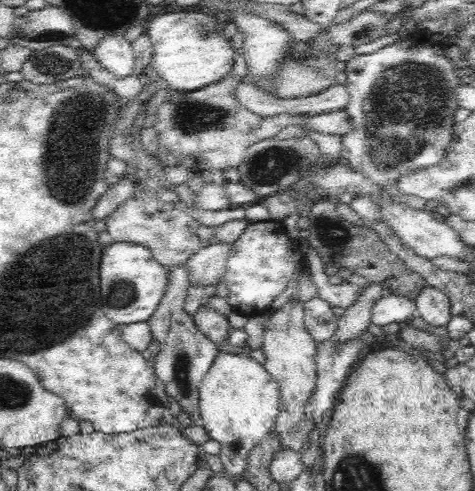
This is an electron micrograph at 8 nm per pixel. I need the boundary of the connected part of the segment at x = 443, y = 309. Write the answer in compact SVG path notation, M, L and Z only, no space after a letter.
M426 285L420 294L414 299L416 316L422 317L432 326L444 326L451 319L450 299L434 286Z

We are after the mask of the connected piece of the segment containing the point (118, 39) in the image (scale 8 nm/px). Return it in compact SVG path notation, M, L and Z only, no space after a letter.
M104 36L91 53L108 72L118 78L130 76L134 72L135 54L131 42L123 36Z

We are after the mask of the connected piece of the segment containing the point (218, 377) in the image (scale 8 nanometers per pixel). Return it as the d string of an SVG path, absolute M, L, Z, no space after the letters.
M218 353L199 386L199 407L208 436L220 444L218 457L230 474L241 475L251 450L272 430L280 410L276 380L249 355Z

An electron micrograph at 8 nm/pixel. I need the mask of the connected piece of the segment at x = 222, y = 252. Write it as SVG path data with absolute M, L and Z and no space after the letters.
M210 244L192 255L186 264L189 271L190 286L216 285L224 276L227 258L232 244Z

